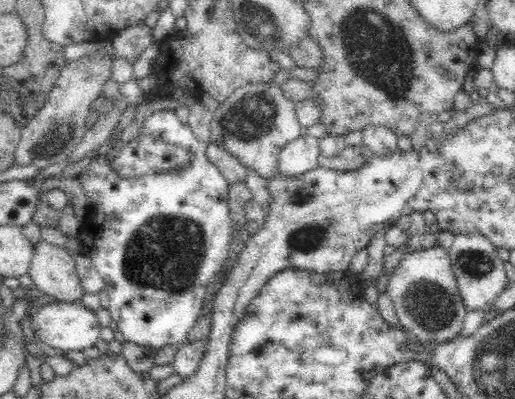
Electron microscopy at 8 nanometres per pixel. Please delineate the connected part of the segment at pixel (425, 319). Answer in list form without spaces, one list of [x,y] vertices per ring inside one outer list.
[[[442,247],[406,253],[391,272],[386,291],[391,296],[398,323],[421,341],[441,342],[454,337],[463,328],[467,310],[456,285],[450,255]]]

